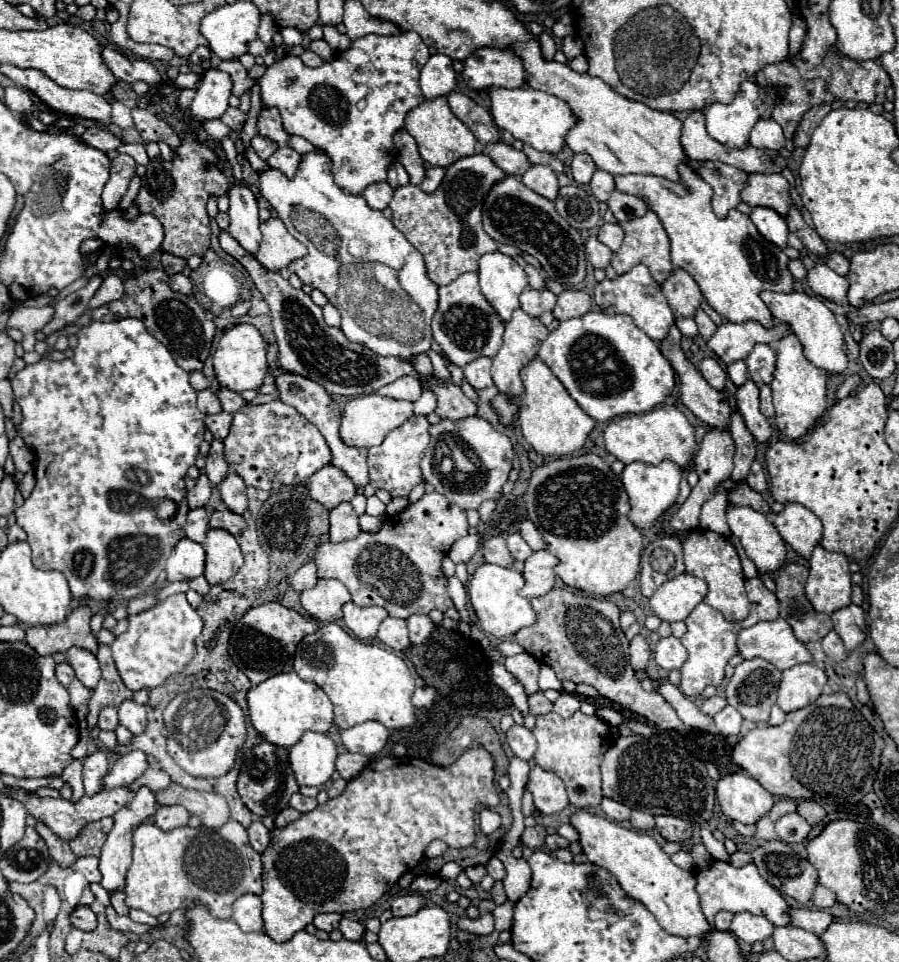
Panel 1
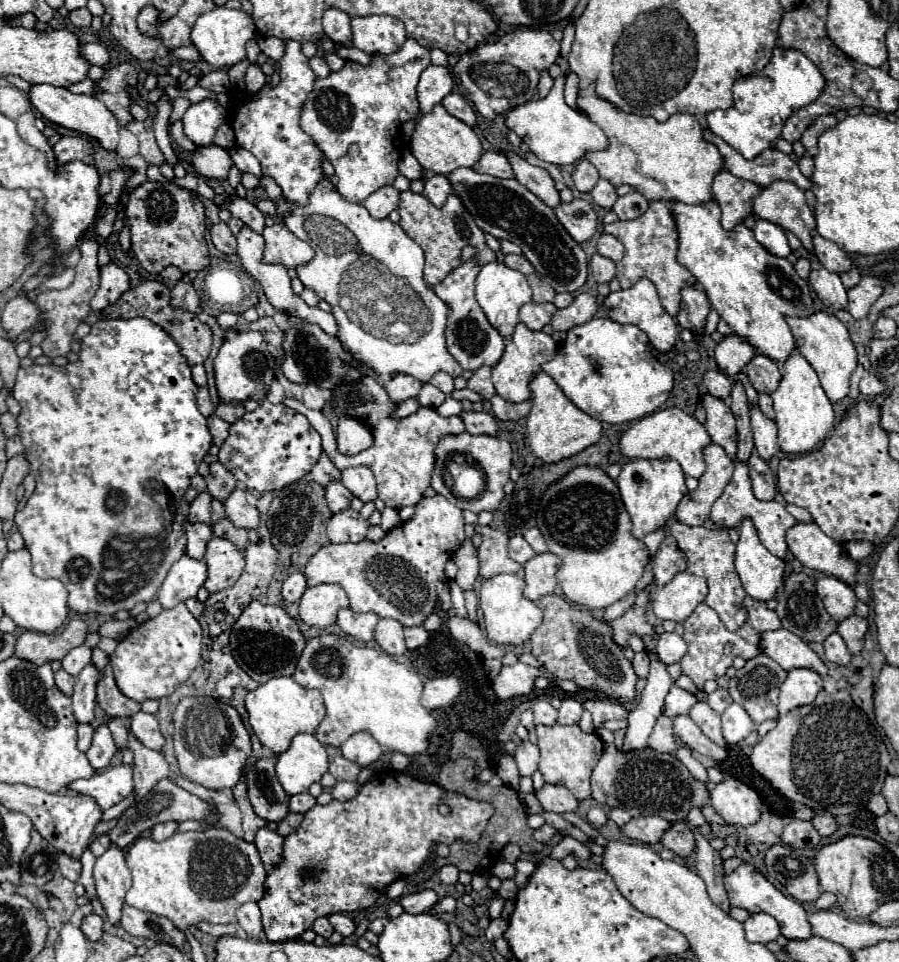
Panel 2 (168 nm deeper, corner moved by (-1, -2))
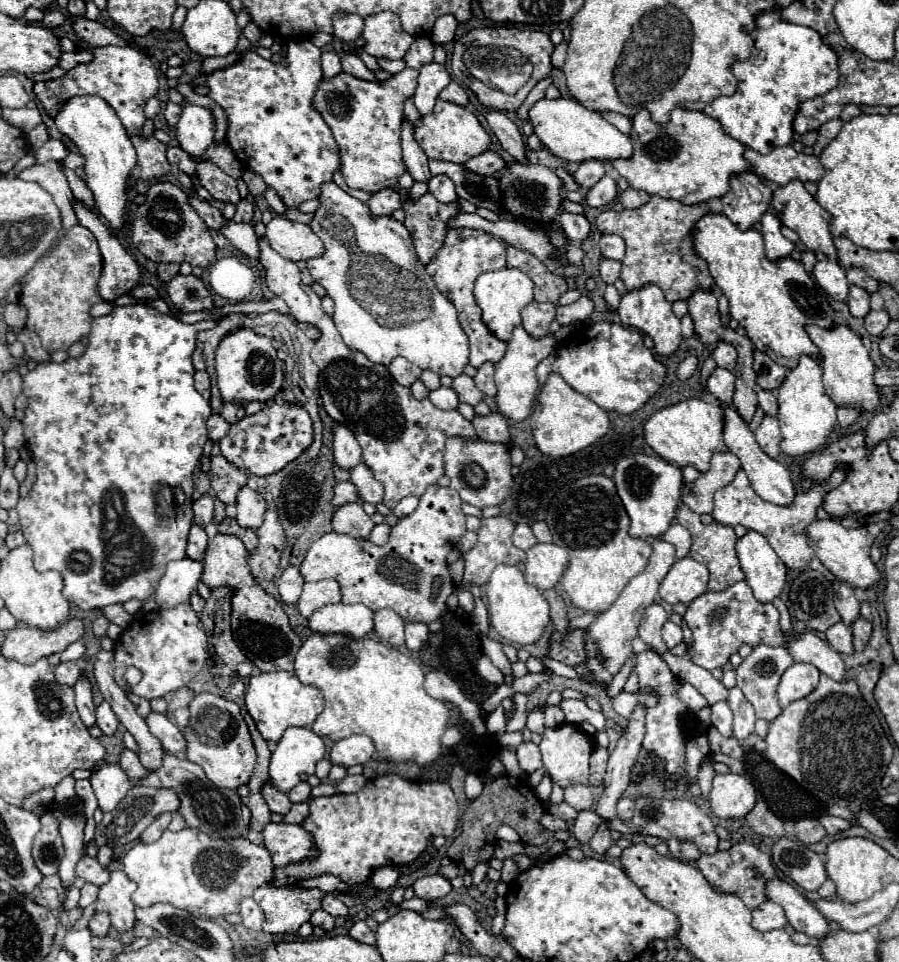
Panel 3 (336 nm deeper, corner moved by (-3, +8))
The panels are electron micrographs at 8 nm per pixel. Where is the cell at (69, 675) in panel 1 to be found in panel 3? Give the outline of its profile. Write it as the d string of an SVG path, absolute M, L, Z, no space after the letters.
M75 661L59 663L59 665L55 667L55 677L57 677L57 681L63 683L63 685L69 685L69 687L75 685L75 681L79 679L79 673L81 673L81 669L79 669L79 665L77 665Z

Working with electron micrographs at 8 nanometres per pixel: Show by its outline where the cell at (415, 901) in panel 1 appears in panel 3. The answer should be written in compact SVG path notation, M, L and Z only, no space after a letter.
M429 875L429 877L417 879L413 883L413 891L415 891L415 897L437 901L451 891L451 883L441 875Z

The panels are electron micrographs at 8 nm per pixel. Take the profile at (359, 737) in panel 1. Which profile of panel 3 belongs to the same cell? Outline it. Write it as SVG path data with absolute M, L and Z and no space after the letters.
M359 733L337 741L331 749L331 761L333 765L351 767L369 761L373 753L375 753L375 743L371 741L371 737Z

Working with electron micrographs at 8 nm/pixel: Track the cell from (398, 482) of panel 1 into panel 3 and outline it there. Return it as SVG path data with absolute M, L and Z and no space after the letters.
M265 237L259 239L259 263L265 269L267 287L287 303L291 315L297 321L313 323L321 329L321 337L311 349L311 359L321 369L319 393L323 407L337 423L353 429L363 449L365 465L385 487L383 503L393 509L407 495L421 497L423 491L443 475L445 439L453 435L475 437L471 421L467 421L457 409L443 411L429 399L417 401L407 387L399 385L387 373L387 367L369 361L359 351L351 351L335 329L333 319L323 311L321 299L311 287L301 283L297 265L275 253Z

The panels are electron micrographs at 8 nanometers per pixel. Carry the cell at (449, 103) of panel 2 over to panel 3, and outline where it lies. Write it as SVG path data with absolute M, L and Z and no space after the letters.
M451 81L443 91L441 91L441 95L439 95L443 101L451 101L451 103L457 103L457 105L467 105L469 103L469 97L467 97L467 93L465 93L465 89L459 85L459 83L455 83L455 81Z

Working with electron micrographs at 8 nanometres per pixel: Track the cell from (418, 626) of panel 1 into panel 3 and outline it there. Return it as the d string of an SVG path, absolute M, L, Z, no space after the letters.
M405 623L405 641L409 651L419 651L421 645L427 641L429 629L425 623Z

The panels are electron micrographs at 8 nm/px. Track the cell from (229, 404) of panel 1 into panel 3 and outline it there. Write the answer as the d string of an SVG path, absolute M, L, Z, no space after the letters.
M223 403L221 417L227 423L235 423L235 421L239 421L239 419L245 417L245 407L243 405L237 405L237 403Z

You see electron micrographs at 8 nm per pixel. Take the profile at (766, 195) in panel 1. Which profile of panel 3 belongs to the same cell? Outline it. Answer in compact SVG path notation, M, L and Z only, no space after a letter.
M793 179L793 181L789 181L787 185L777 187L777 189L773 191L771 209L773 209L773 213L777 215L777 219L779 219L785 227L789 227L789 229L793 229L793 231L799 233L799 237L801 237L801 241L803 241L803 245L805 245L807 249L811 249L811 251L821 251L821 253L825 253L829 259L837 259L837 251L835 251L835 247L833 247L833 235L829 233L829 219L831 219L831 215L813 199L813 195L807 193L803 181Z

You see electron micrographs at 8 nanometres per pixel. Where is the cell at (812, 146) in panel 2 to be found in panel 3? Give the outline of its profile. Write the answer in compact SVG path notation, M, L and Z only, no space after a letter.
M837 117L837 119L831 119L831 121L823 123L823 125L817 129L819 135L817 135L817 141L815 141L815 145L813 145L813 153L815 153L815 155L821 153L823 145L827 145L827 141L833 141L833 139L835 139L835 135L837 135L839 129L841 129L841 125L843 125L843 121Z

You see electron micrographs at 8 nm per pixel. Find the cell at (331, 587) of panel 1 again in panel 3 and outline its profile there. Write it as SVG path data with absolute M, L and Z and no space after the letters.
M323 579L317 583L305 583L303 593L297 601L299 613L303 617L311 617L317 609L329 603L339 603L341 601L341 587L335 579Z

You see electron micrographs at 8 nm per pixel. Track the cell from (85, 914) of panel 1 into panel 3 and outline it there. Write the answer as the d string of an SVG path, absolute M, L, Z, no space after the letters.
M95 913L91 919L89 919L89 929L93 935L101 937L101 935L107 935L111 923L109 923L109 915L107 913Z

